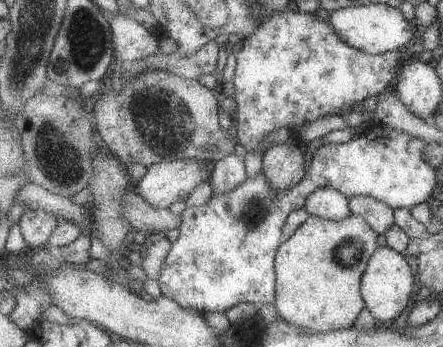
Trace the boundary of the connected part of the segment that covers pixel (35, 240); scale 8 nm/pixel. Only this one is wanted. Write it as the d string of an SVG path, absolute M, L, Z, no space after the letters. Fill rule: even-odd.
M27 209L20 218L20 229L28 250L47 247L48 239L57 229L60 220L45 210Z

